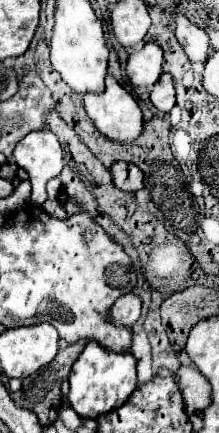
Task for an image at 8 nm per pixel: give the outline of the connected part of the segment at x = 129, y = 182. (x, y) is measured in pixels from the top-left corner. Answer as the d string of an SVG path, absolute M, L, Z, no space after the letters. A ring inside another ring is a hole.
M119 160L111 166L111 176L119 190L135 192L135 190L143 188L143 172L135 164L127 164L127 162Z

